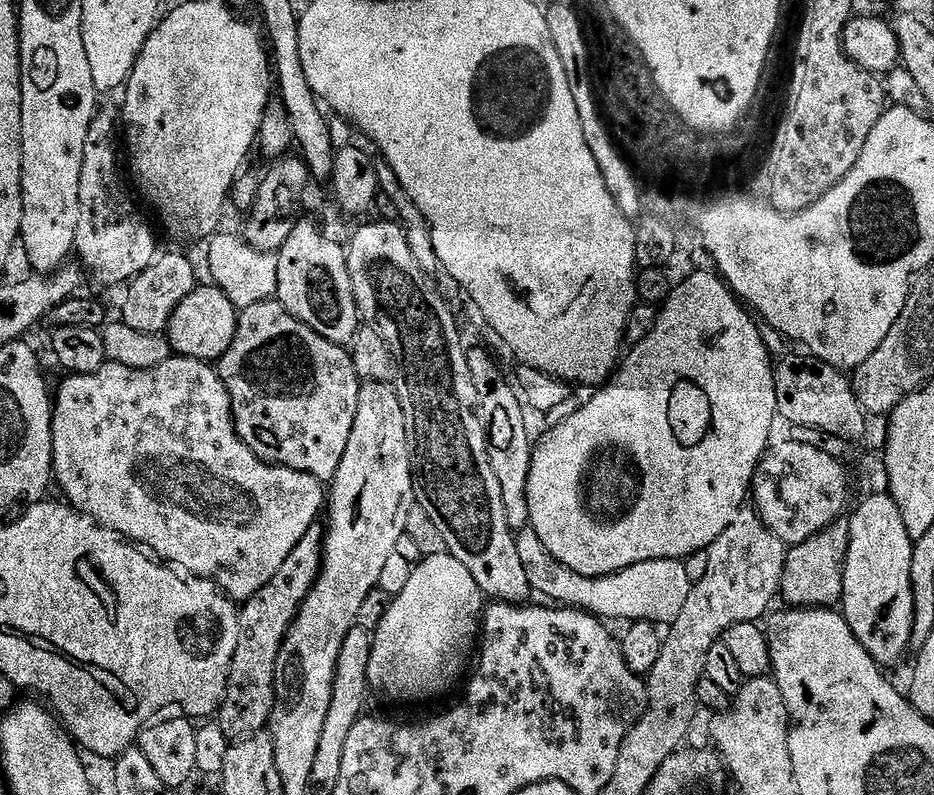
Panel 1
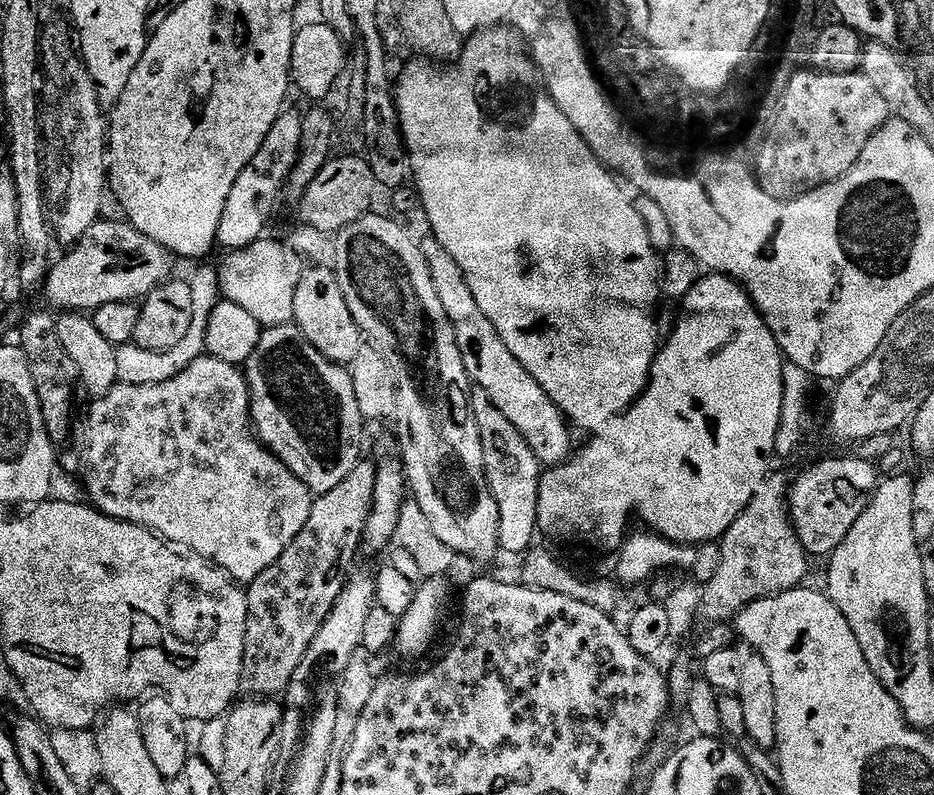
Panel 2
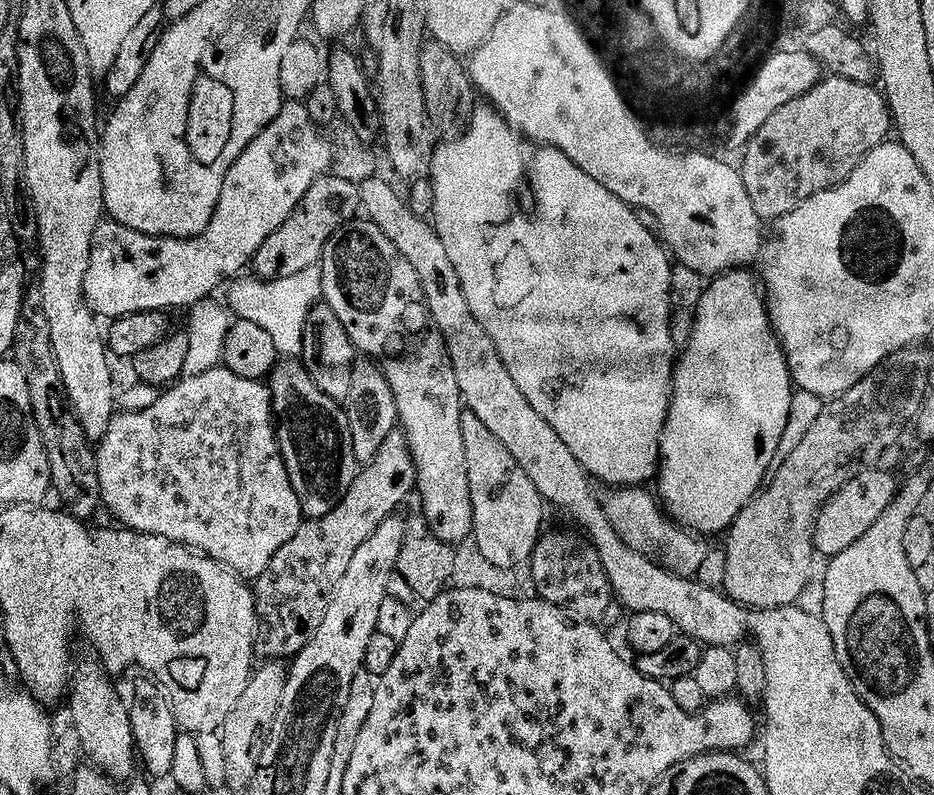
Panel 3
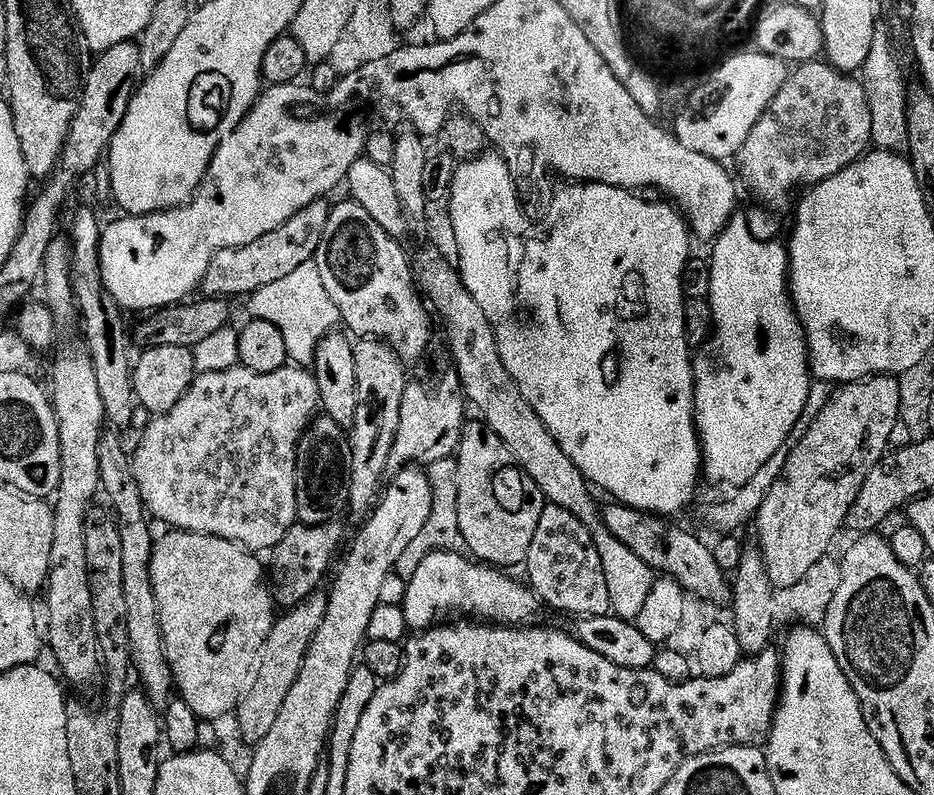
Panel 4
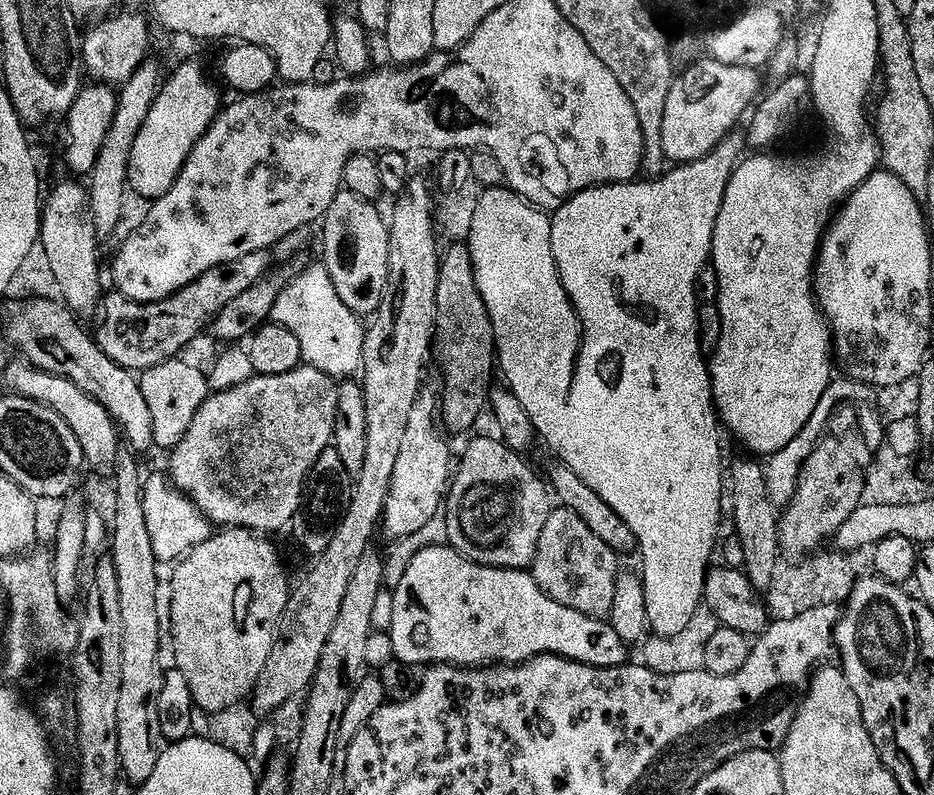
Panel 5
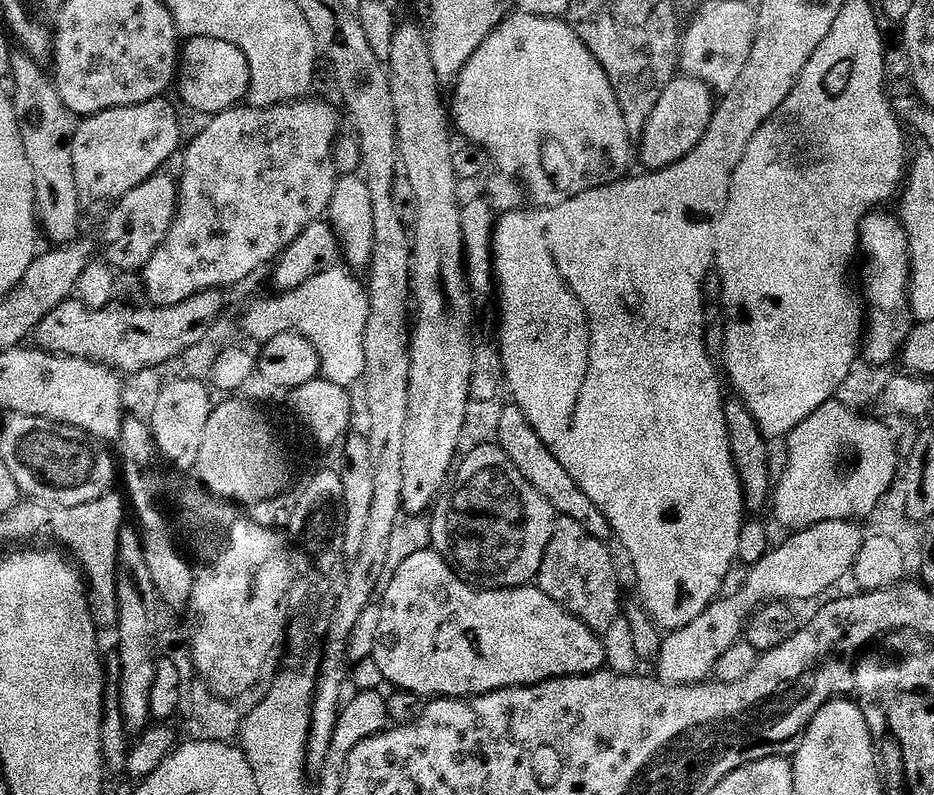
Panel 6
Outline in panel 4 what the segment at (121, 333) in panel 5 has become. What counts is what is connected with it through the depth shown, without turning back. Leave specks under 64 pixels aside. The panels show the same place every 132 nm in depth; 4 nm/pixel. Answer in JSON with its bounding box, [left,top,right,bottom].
[199,199,332,298]

